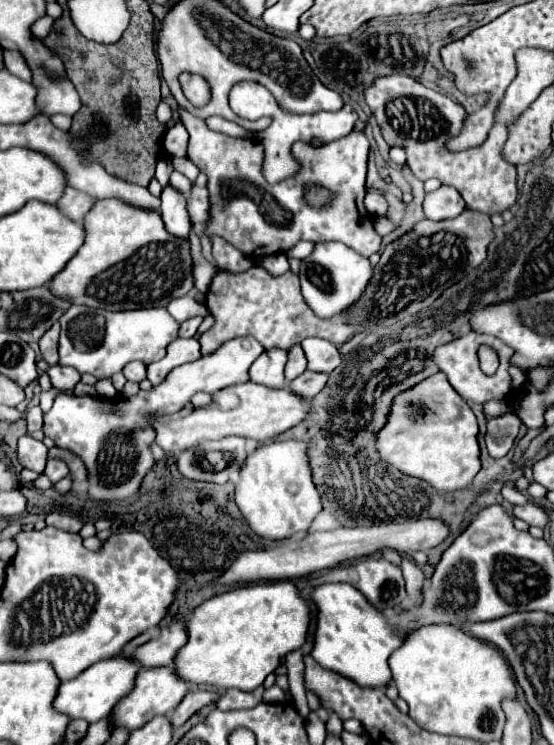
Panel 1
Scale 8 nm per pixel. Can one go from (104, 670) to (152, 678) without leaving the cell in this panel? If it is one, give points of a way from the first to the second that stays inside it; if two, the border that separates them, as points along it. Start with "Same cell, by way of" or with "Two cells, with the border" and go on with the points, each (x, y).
Two cells, with the border (110, 716), (113, 707), (117, 704), (117, 701), (119, 701), (119, 699), (122, 699), (129, 691), (133, 690), (137, 673), (142, 668)

